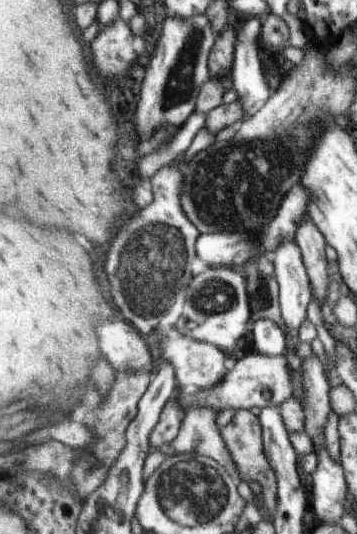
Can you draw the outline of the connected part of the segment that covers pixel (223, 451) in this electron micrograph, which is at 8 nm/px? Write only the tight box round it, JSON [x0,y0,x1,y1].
[169,406,245,486]

